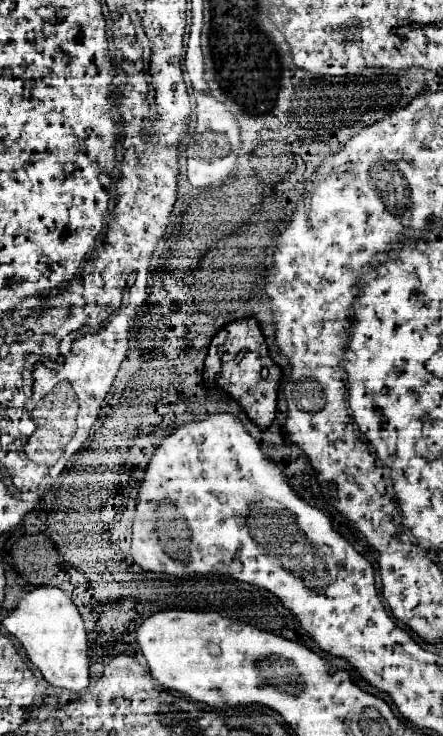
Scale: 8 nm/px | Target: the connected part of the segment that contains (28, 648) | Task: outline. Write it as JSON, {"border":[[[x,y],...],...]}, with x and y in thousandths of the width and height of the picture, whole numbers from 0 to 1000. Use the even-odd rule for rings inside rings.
{"border":[[[129,798],[74,800],[43,817],[38,827],[7,841],[7,852],[52,876],[65,898],[88,906],[115,931],[165,942],[183,942],[201,931],[196,860],[169,819],[147,808],[147,803]]]}

